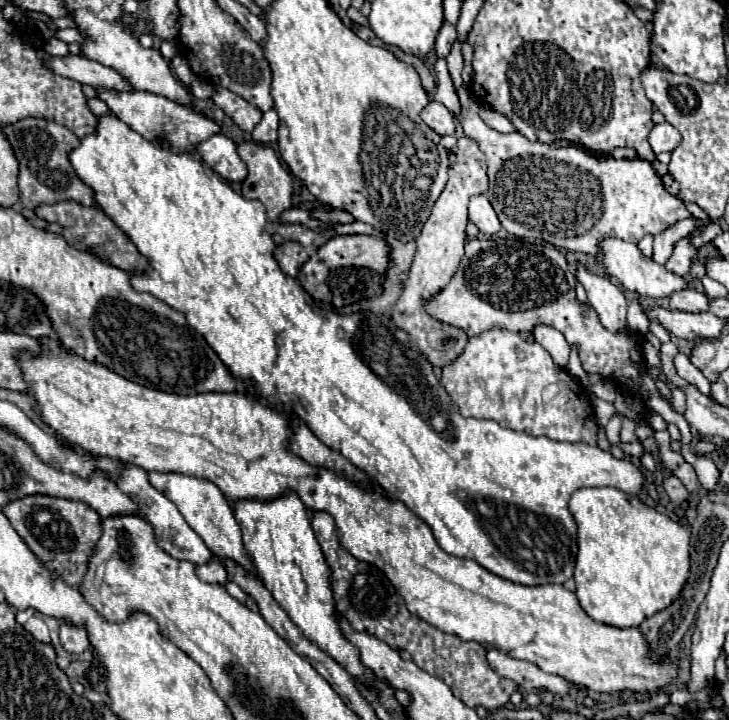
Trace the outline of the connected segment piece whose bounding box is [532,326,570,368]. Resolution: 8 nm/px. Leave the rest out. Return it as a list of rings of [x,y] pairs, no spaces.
[[[536,326],[532,334],[534,334],[536,342],[542,344],[546,348],[546,352],[552,356],[552,360],[556,362],[556,366],[566,368],[568,356],[570,356],[570,346],[564,340],[564,336],[558,330],[550,328],[550,326]]]

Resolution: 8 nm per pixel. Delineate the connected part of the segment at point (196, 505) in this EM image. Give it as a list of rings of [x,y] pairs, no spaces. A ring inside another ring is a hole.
[[[150,472],[148,478],[158,492],[162,492],[168,500],[172,500],[178,506],[184,520],[192,526],[192,530],[196,530],[202,536],[202,540],[216,556],[232,558],[234,562],[238,562],[250,574],[256,576],[256,570],[252,570],[252,562],[248,562],[248,552],[240,542],[240,526],[236,526],[236,518],[232,518],[230,504],[214,482],[204,478],[192,478],[186,474],[164,474],[164,472]]]

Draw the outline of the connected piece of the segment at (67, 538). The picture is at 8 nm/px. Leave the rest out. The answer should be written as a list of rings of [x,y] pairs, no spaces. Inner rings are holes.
[[[44,494],[12,500],[2,510],[26,546],[36,554],[36,558],[40,558],[44,568],[60,574],[68,586],[78,588],[100,538],[100,516],[82,500],[66,500]]]

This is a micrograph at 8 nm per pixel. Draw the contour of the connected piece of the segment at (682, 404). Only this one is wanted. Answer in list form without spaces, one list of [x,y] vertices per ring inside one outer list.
[[[660,372],[660,376],[658,376],[658,380],[662,380],[668,388],[670,388],[670,392],[672,392],[672,398],[670,398],[670,406],[678,412],[678,414],[684,414],[684,410],[686,410],[686,398],[684,398],[684,390],[680,390],[678,386],[674,386],[672,382],[668,382],[666,380],[666,376]]]

